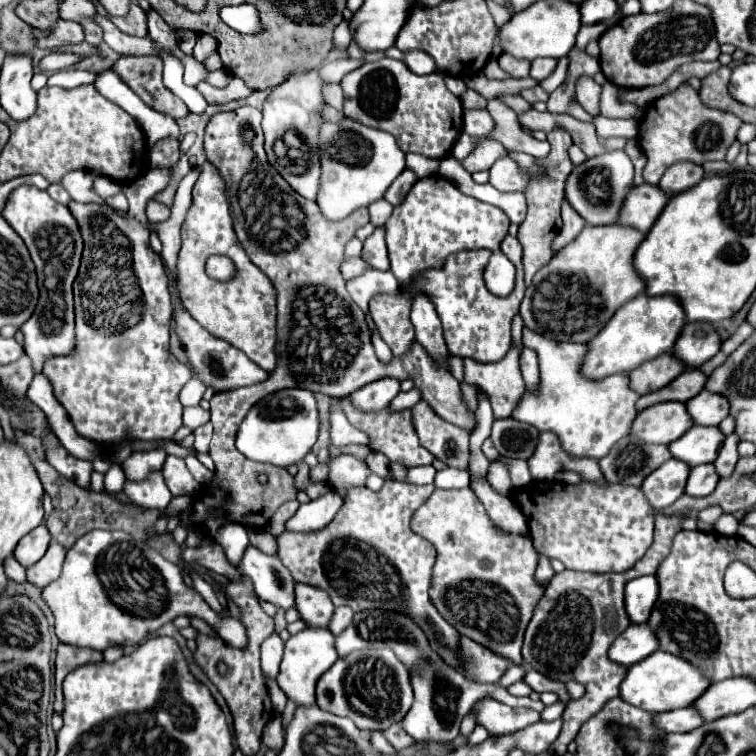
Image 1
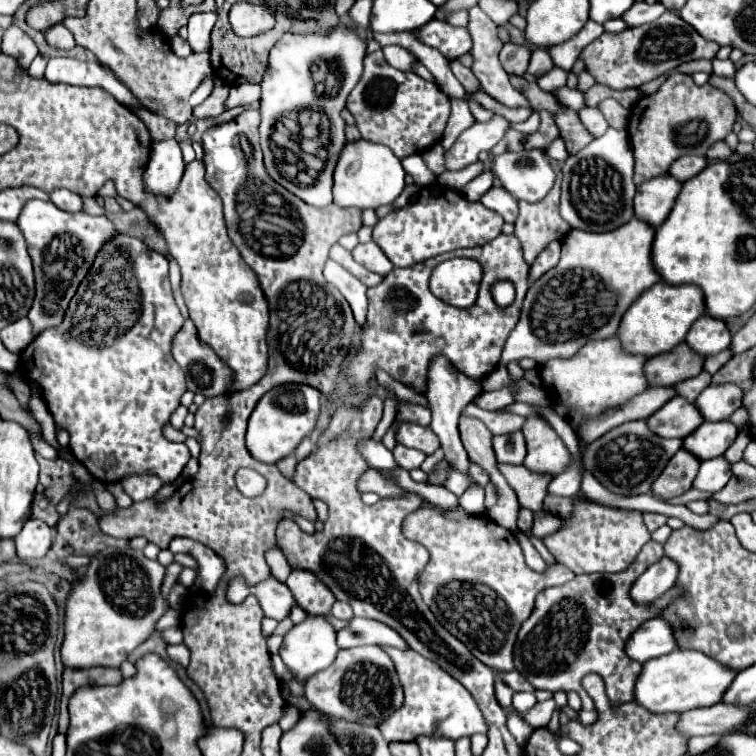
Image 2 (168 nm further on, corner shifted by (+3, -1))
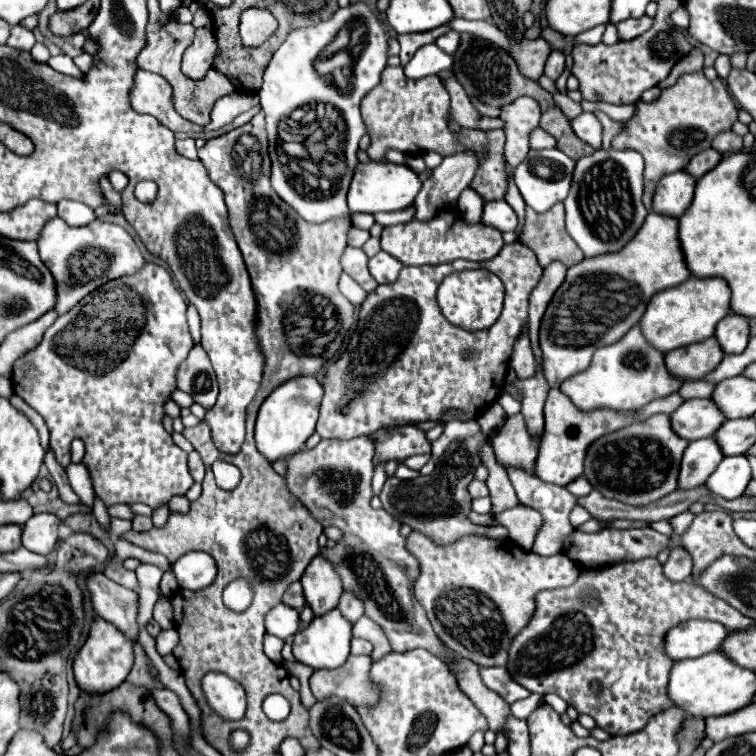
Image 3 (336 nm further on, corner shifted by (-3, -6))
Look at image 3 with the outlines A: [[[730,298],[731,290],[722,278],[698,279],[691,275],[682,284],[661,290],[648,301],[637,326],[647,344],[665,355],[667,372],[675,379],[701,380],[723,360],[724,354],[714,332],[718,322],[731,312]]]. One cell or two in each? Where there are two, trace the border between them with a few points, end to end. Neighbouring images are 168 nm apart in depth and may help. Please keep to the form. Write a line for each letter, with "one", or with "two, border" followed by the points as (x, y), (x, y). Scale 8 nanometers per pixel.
A: two, border (713, 337), (711, 336), (702, 341), (678, 347), (665, 355)

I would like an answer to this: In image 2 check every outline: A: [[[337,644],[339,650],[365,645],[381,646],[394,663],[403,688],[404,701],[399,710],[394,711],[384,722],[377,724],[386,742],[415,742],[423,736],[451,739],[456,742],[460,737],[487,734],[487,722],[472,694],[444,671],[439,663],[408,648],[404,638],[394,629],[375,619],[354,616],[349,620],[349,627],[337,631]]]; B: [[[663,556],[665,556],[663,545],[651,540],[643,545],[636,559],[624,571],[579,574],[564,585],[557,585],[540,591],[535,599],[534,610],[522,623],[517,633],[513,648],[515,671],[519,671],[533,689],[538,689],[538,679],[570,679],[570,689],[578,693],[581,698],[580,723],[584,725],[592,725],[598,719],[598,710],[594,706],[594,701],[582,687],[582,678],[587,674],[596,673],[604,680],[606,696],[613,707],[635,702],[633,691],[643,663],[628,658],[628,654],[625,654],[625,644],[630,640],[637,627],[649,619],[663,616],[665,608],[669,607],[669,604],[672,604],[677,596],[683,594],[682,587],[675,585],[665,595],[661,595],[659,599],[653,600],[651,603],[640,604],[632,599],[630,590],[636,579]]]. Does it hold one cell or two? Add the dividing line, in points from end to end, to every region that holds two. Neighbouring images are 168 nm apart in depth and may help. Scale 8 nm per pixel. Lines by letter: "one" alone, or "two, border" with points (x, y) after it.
A: two, border (381, 646), (390, 645), (398, 648), (409, 648)
B: one

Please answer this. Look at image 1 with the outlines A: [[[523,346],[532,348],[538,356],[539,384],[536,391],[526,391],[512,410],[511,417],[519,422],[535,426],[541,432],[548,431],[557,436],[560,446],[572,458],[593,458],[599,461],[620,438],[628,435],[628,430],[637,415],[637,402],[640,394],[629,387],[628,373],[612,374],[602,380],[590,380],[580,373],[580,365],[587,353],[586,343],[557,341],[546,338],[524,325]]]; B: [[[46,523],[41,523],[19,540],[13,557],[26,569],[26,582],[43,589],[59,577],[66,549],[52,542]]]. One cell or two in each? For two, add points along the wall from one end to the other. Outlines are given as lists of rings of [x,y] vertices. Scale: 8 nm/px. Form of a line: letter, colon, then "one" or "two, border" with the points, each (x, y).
A: one
B: two, border (51, 541), (44, 554), (26, 569)

